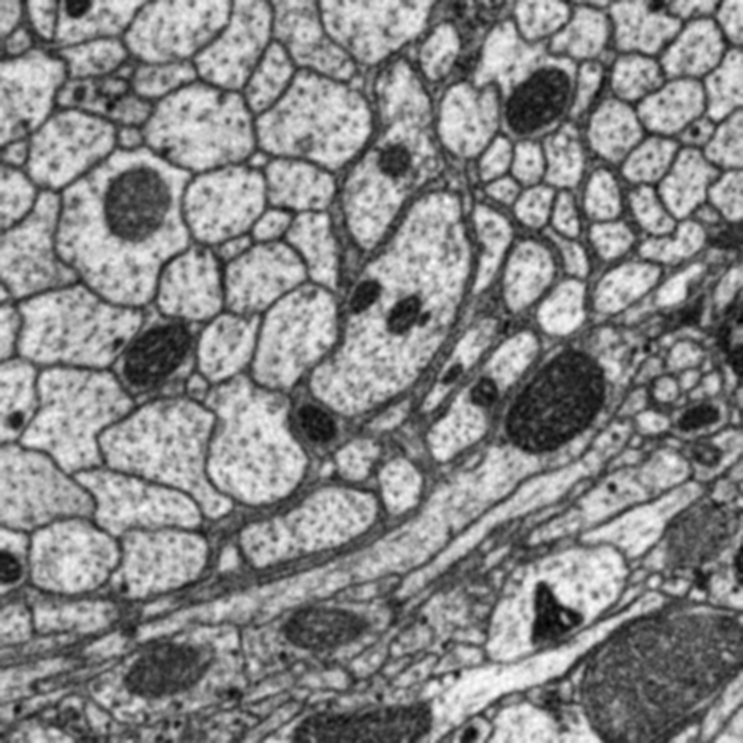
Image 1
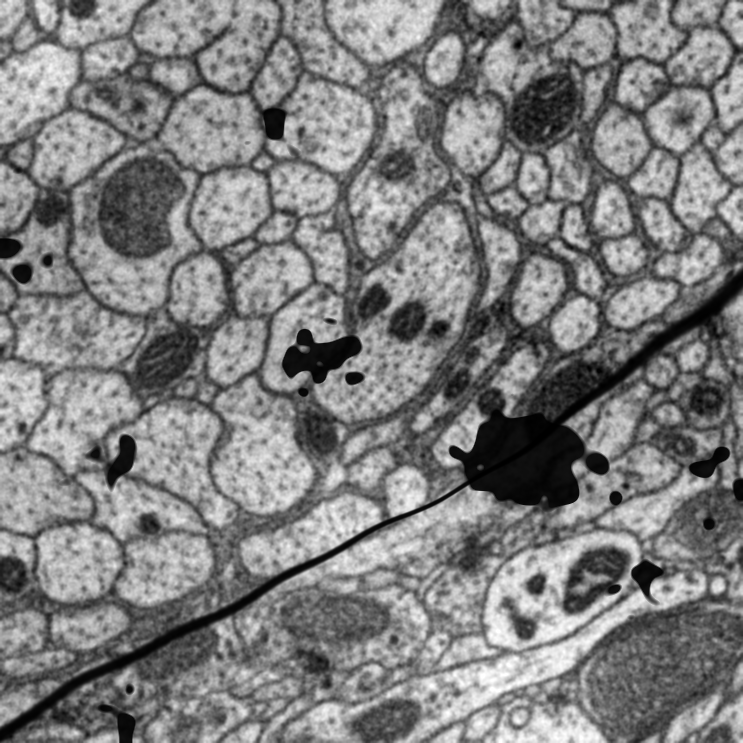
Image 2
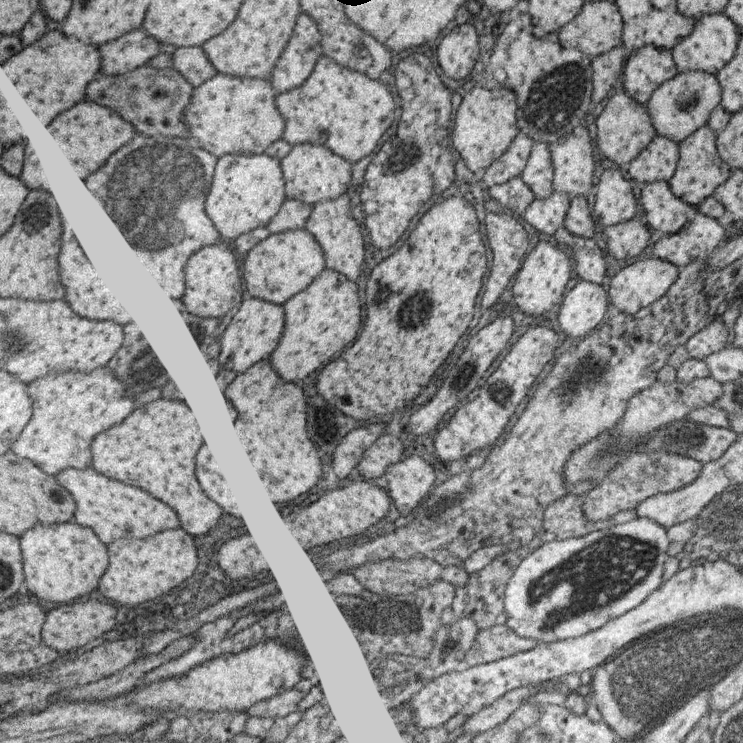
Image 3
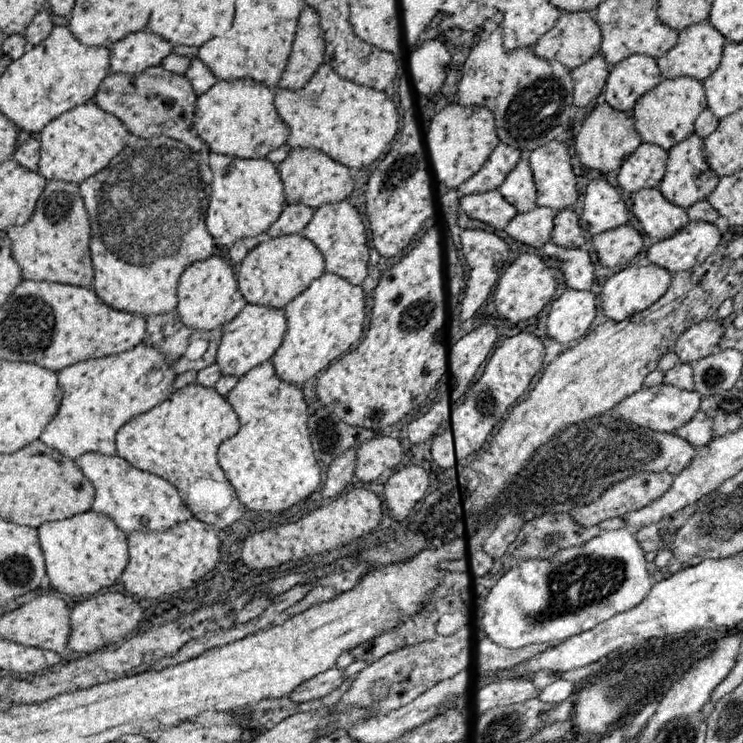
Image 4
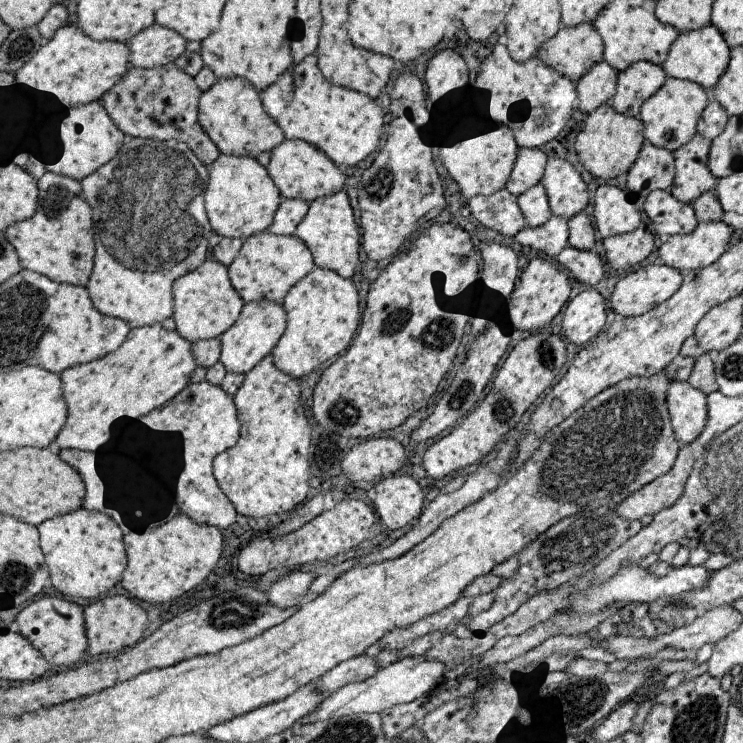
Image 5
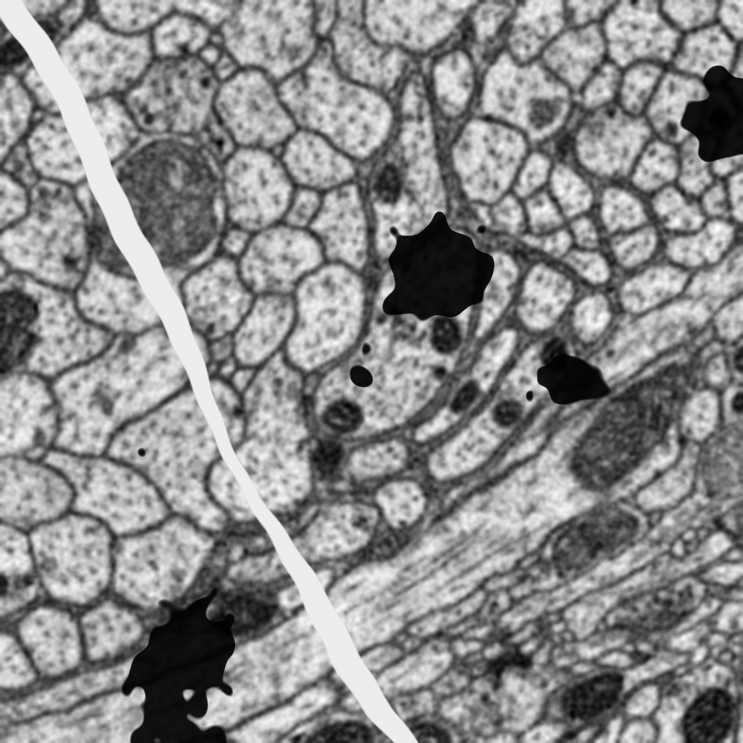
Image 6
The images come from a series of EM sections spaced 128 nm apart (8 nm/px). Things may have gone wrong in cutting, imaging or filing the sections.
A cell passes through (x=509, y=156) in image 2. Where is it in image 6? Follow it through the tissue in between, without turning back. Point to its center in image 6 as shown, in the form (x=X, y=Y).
(x=534, y=177)

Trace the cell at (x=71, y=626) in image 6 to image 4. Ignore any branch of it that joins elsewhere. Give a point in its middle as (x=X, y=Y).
(x=45, y=623)

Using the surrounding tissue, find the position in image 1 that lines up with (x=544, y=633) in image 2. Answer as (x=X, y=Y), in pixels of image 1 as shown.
(x=547, y=638)

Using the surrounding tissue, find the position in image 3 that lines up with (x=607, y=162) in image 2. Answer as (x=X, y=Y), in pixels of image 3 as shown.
(x=612, y=147)

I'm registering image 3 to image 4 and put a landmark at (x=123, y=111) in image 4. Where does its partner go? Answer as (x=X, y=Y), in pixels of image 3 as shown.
(x=126, y=107)

